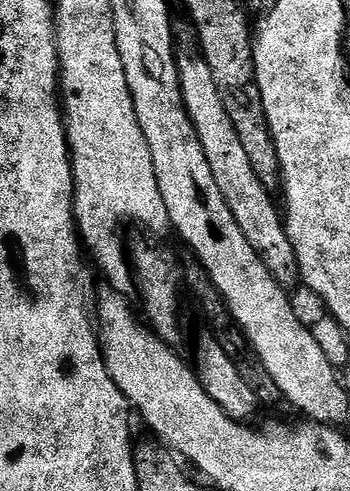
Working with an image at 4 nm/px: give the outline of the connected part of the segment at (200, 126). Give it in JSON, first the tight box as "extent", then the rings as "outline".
{"extent":[174,31,300,286],"outline":[[[177,31],[174,40],[178,45],[176,69],[182,98],[198,134],[198,142],[202,142],[202,150],[206,150],[206,162],[210,162],[214,182],[218,182],[218,190],[222,190],[222,198],[226,198],[226,206],[230,206],[234,222],[238,222],[242,234],[246,234],[246,242],[250,242],[258,258],[266,262],[266,270],[270,270],[270,274],[274,274],[280,284],[291,286],[300,280],[300,267],[296,261],[294,246],[290,246],[290,238],[284,229],[281,209],[278,204],[276,208],[272,201],[273,193],[260,181],[254,166],[250,166],[250,157],[242,146],[242,138],[238,138],[234,131],[234,122],[230,122],[230,114],[226,114],[222,98],[218,98],[214,74],[210,74],[210,66],[206,66],[203,56],[200,55],[200,46],[193,33]]]}

